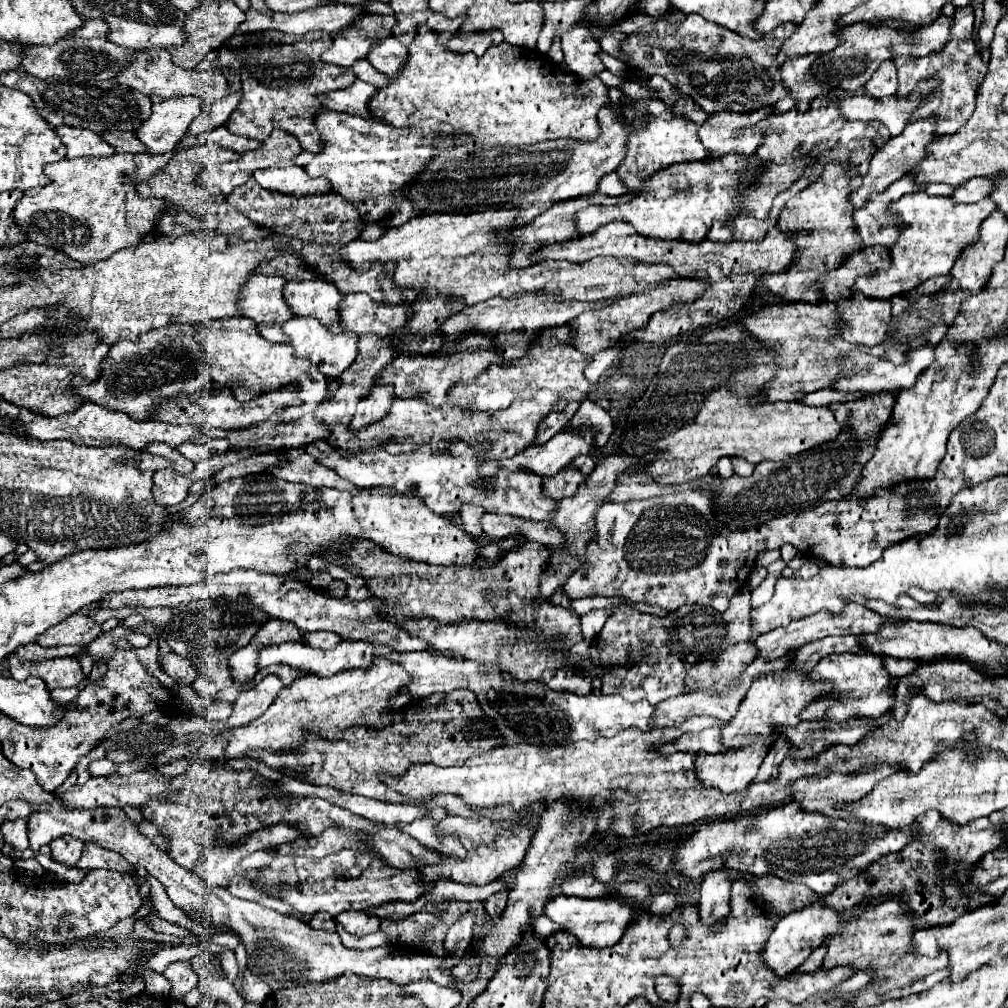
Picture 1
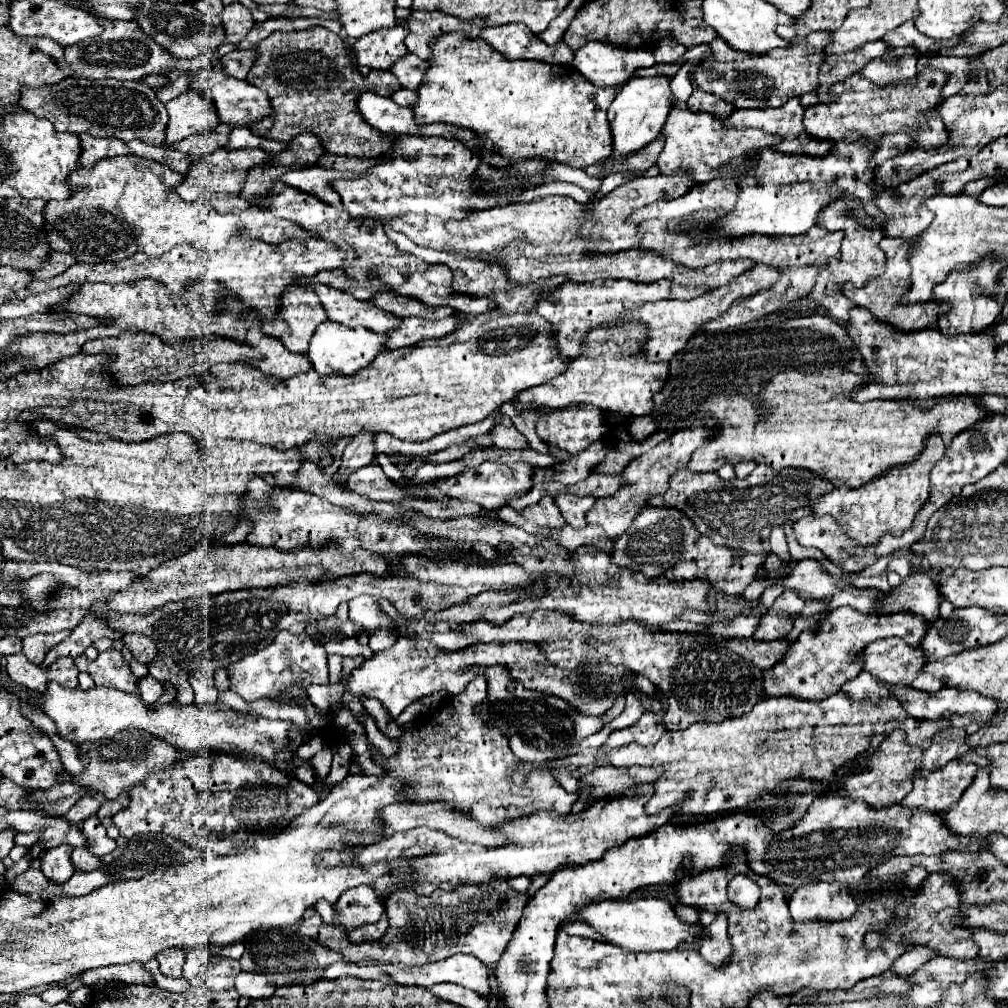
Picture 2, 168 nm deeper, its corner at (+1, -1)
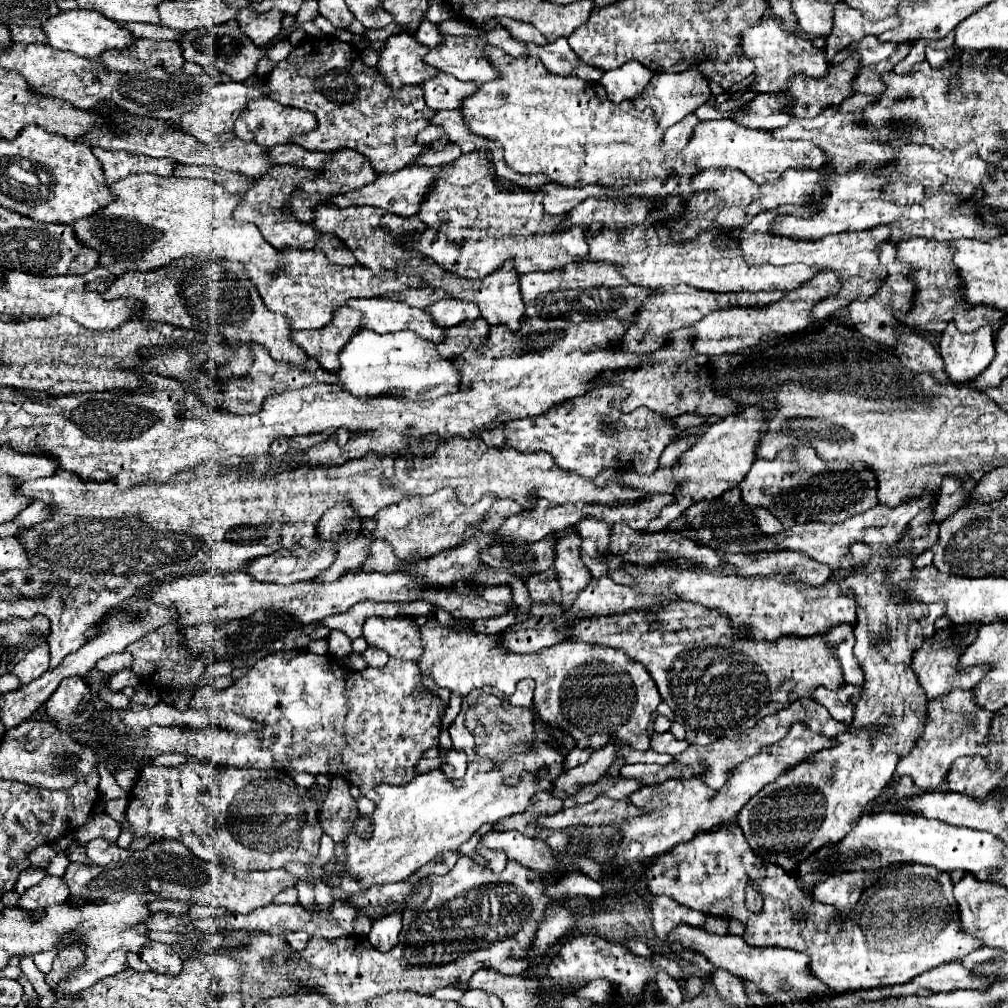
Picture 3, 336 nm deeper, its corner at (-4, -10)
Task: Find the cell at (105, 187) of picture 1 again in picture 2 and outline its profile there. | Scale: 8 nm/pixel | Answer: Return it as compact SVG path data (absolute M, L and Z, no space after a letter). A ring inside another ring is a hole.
M137 156L105 158L93 170L79 168L69 176L79 192L69 200L47 204L45 230L49 244L53 250L75 256L77 262L93 264L131 258L137 252L161 256L177 244L221 250L233 236L243 234L233 220L215 212L205 200L181 200L175 186L183 180L183 174Z

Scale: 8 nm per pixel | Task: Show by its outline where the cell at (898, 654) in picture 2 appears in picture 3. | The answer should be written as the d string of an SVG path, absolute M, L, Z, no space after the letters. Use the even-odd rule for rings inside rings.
M938 631L934 637L924 639L922 647L914 651L912 655L912 671L918 677L918 683L922 685L922 689L926 691L928 701L938 699L942 695L948 695L954 689L964 689L968 691L970 687L974 687L974 683L978 683L978 679L982 679L982 667L972 667L970 671L958 671L958 651L952 649L950 641L946 639L946 635L950 635L950 631Z

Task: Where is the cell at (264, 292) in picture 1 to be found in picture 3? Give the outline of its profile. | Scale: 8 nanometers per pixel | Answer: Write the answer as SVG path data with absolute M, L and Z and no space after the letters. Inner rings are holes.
M338 307L332 321L316 331L294 331L292 341L306 351L310 359L316 359L324 369L338 369L338 347L358 331L358 313L350 307Z

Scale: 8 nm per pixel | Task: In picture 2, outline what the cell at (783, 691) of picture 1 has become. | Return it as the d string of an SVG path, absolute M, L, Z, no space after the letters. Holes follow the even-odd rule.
M847 606L829 610L825 622L821 622L821 634L813 634L813 630L803 630L787 650L785 660L773 666L773 670L765 672L765 698L795 696L801 700L823 700L831 694L837 694L847 680L855 678L861 672L861 658L857 658L857 654L861 654L861 650L865 650L869 642L875 642L877 638L899 636L907 644L915 646L925 636L925 630L927 622L917 614L897 612L877 616L863 614Z

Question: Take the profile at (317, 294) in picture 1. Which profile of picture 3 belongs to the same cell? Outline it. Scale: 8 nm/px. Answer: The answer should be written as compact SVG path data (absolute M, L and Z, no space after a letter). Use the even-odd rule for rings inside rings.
M348 299L348 307L362 313L360 327L376 331L380 335L394 331L414 331L422 339L432 343L442 341L442 327L438 327L430 315L422 309L408 307L406 303L388 301L388 299Z

